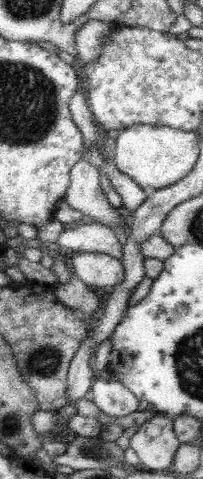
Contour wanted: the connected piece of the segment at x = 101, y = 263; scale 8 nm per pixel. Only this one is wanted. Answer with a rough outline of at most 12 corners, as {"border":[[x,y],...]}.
{"border":[[81,253],[71,270],[93,288],[124,281],[122,261]]}

